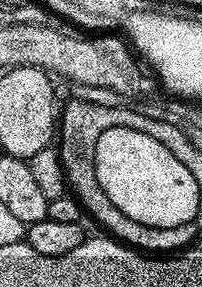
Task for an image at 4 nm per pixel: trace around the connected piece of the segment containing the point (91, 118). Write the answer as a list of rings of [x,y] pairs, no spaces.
[[[68,99],[67,104],[62,105],[61,117],[57,122],[57,149],[59,152],[59,159],[63,165],[63,171],[66,174],[66,180],[68,189],[72,192],[72,195],[79,201],[79,205],[83,207],[84,213],[88,217],[92,218],[99,224],[101,224],[110,234],[110,237],[118,240],[124,246],[132,246],[134,242],[139,242],[139,224],[135,220],[125,216],[123,212],[110,200],[109,196],[106,196],[104,189],[101,188],[101,184],[96,180],[96,166],[95,166],[95,152],[98,137],[103,132],[107,132],[111,128],[111,122],[119,122],[119,114],[128,114],[131,108],[125,104],[113,104],[107,106],[105,104],[99,104],[97,100],[83,100],[83,99]]]

